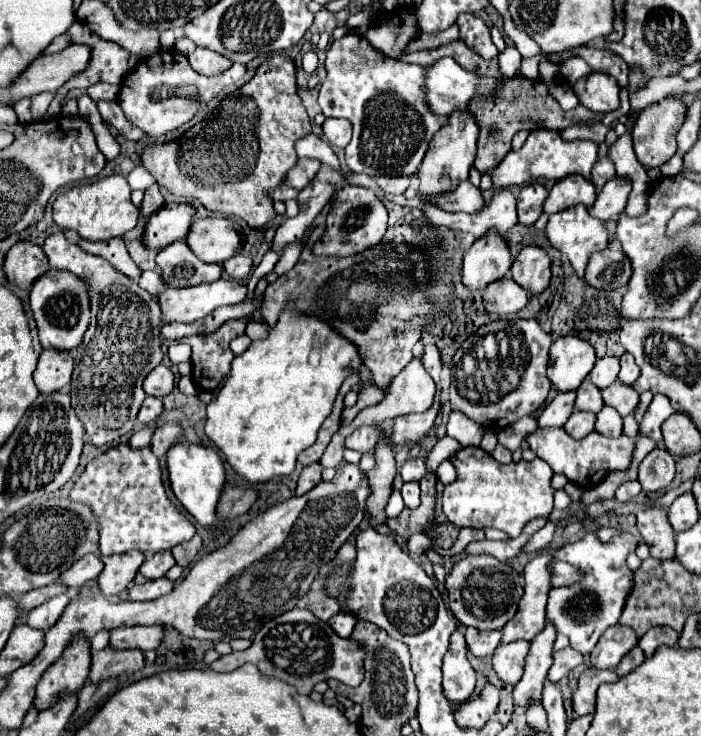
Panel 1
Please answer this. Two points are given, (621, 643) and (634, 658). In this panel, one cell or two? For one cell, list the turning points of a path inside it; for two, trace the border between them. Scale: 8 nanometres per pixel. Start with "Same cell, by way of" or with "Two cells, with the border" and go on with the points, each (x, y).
Two cells, with the border (615, 670), (620, 660), (634, 646), (638, 645)

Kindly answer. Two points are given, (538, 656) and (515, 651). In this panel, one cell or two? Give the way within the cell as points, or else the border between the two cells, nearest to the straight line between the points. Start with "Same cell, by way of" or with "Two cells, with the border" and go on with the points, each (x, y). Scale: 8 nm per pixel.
Two cells, with the border (514, 686), (516, 686), (516, 684), (518, 684), (518, 682), (522, 679), (524, 673), (525, 659), (530, 649), (530, 641)

